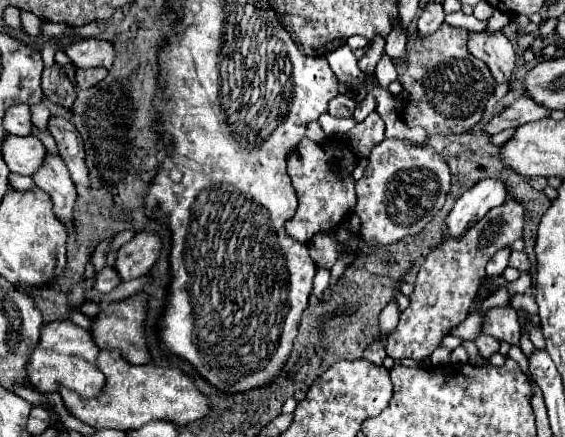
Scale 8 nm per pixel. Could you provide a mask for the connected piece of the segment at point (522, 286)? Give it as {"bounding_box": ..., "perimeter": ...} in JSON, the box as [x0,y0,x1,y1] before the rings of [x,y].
{"bounding_box":[507,272,531,296],"perimeter":[[[523,272],[515,282],[511,282],[509,286],[507,286],[507,290],[509,290],[509,296],[513,296],[515,292],[527,292],[531,288],[531,274],[529,272]]]}

